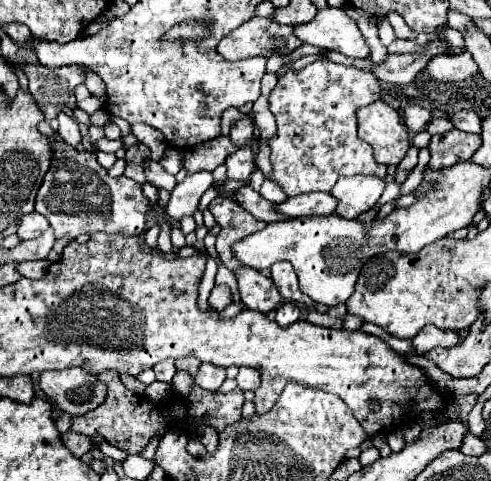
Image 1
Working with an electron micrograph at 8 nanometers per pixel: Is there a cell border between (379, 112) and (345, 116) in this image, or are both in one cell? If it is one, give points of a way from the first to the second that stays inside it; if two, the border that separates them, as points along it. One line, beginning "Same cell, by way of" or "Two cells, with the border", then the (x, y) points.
Two cells, with the border (381, 100), (374, 101), (374, 104), (360, 107), (356, 113), (358, 135), (371, 145), (374, 159), (381, 164)

